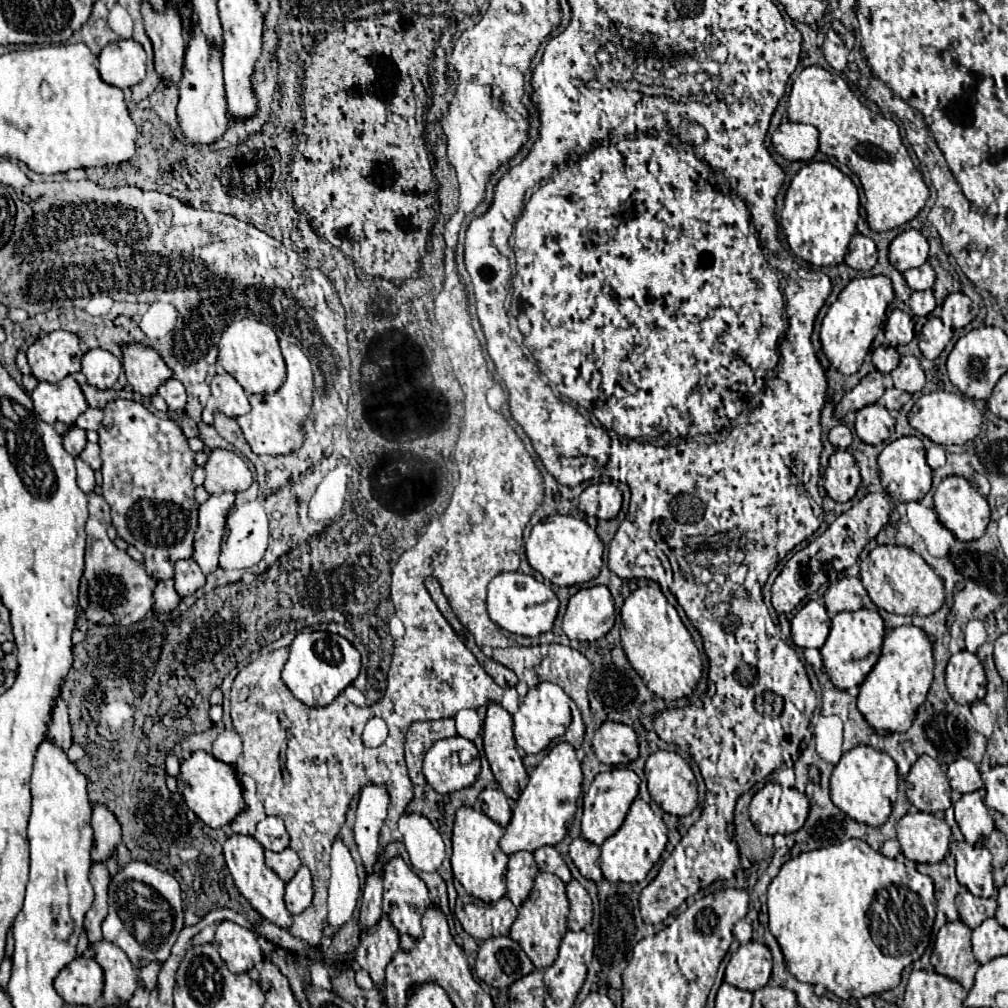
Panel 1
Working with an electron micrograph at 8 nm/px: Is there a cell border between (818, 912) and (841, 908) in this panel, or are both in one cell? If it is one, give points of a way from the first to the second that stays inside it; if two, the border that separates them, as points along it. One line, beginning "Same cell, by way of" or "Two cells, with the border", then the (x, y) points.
Same cell, by way of (829, 914)

